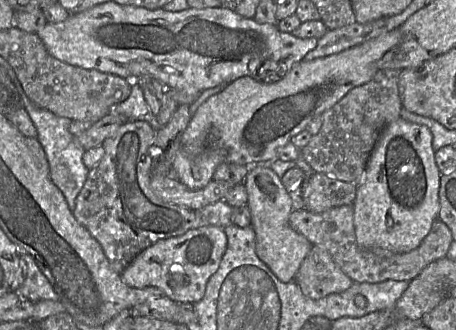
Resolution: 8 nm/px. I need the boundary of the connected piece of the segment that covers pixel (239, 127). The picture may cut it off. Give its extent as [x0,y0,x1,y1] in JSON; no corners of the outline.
[171,28,401,190]

